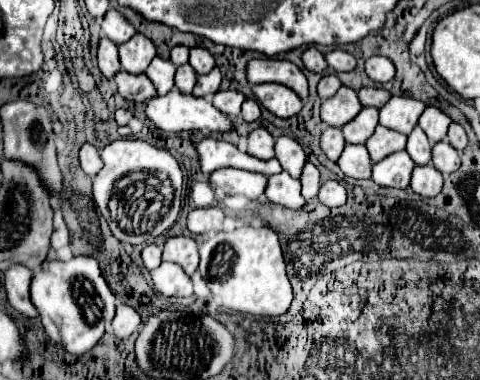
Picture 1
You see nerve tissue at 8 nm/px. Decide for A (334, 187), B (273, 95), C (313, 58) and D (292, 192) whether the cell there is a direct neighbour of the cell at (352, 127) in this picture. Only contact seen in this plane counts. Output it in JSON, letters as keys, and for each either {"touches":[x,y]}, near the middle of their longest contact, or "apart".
{"A":"apart","B":"apart","C":"apart","D":"apart"}

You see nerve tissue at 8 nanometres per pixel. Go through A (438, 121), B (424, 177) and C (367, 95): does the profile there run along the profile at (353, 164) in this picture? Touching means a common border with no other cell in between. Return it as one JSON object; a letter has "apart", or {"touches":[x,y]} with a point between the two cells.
{"A":"apart","B":"apart","C":"apart"}

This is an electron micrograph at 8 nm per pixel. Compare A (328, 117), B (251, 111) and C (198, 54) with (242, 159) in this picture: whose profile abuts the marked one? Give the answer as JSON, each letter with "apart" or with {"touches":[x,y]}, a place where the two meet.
{"A":"apart","B":"apart","C":"apart"}

